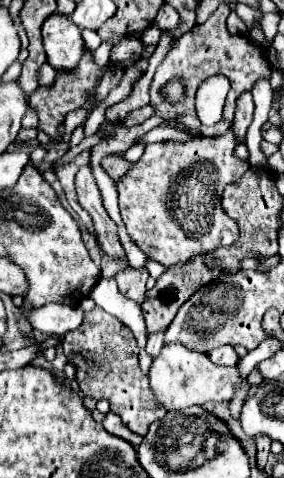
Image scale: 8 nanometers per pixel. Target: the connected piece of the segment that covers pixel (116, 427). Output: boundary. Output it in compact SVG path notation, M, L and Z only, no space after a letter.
M109 412L109 414L105 416L105 420L103 420L103 428L105 428L109 434L113 434L113 436L117 436L117 438L121 438L121 440L133 444L133 446L139 446L141 440L143 440L141 436L135 436L129 428L125 428L123 422L119 420L119 416L115 416L113 412Z

